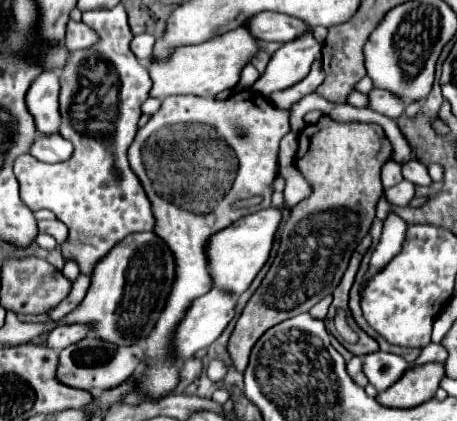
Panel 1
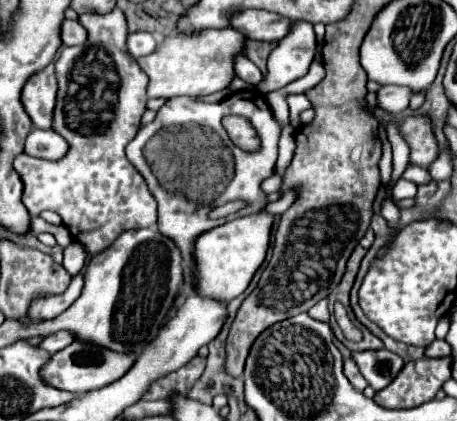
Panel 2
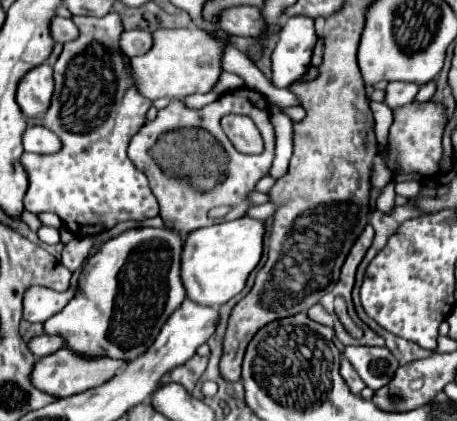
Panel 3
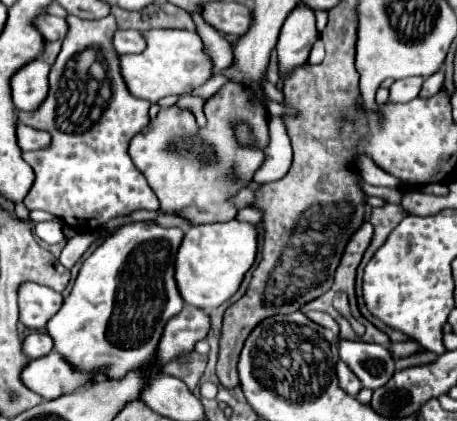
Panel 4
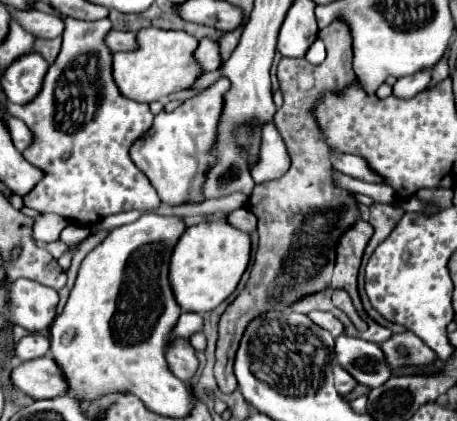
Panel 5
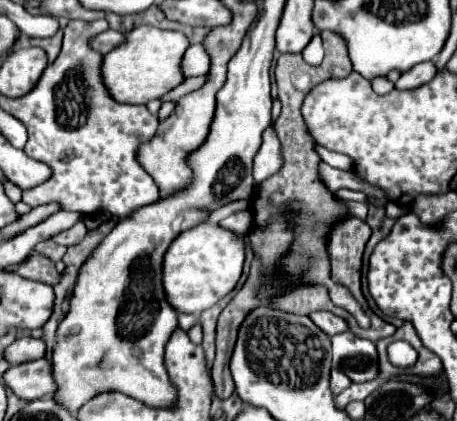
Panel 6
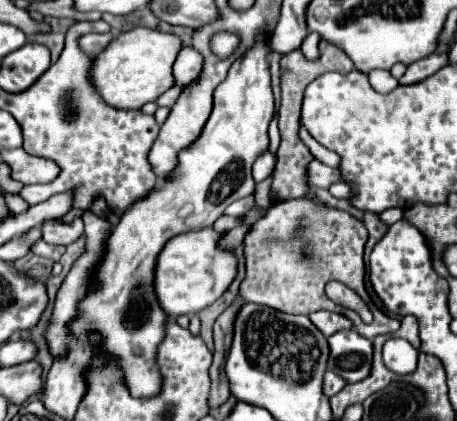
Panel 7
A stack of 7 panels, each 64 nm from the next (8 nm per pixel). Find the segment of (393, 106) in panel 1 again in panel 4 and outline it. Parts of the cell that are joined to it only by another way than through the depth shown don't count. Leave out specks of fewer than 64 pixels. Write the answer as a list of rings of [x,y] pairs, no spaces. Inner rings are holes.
[[[412,76],[412,78],[404,78],[404,80],[396,80],[390,86],[390,102],[410,102],[420,94],[424,78],[422,76]]]

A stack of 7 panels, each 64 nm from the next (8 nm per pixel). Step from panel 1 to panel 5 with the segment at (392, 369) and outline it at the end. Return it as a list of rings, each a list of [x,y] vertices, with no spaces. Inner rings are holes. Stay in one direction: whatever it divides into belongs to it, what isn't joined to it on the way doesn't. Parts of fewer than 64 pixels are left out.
[[[342,334],[336,338],[336,362],[358,382],[370,388],[384,384],[390,378],[390,368],[378,344]]]

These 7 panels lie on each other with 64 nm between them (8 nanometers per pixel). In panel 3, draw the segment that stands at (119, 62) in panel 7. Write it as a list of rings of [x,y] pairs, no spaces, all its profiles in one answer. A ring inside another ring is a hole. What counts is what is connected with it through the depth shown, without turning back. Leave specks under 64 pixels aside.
[[[196,26],[182,30],[154,30],[152,48],[142,56],[130,58],[130,70],[138,92],[148,100],[164,96],[180,100],[196,92],[206,94],[220,76],[220,56],[226,38],[228,34],[222,30],[216,30],[216,36],[208,36]]]

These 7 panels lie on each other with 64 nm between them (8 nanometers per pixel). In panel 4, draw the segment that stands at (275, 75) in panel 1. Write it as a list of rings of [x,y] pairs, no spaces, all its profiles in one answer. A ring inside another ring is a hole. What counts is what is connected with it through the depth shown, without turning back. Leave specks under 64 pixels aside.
[[[306,4],[296,6],[288,14],[288,18],[280,30],[278,44],[276,44],[276,52],[278,52],[278,60],[280,60],[278,88],[282,88],[282,78],[286,72],[290,72],[292,68],[304,64],[308,60],[308,54],[316,40],[318,40],[318,30],[316,30],[316,20],[314,20],[312,8],[308,8]]]

